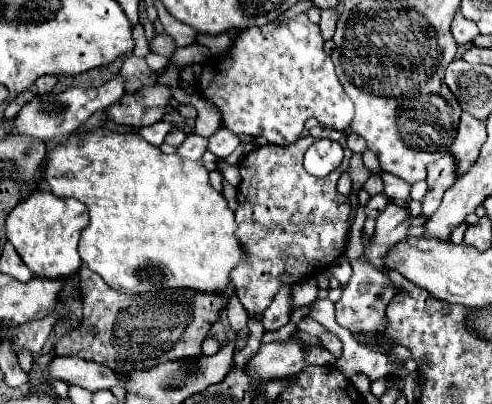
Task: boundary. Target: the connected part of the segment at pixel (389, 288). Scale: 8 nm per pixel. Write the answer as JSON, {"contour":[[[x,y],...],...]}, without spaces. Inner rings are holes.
{"contour":[[[361,230],[361,244],[363,244],[363,254],[351,262],[353,266],[353,276],[349,280],[349,284],[343,286],[343,296],[341,300],[335,304],[337,310],[337,324],[351,330],[353,334],[381,334],[387,328],[387,320],[385,320],[385,308],[389,304],[389,300],[393,300],[393,296],[397,296],[397,288],[395,284],[389,280],[389,274],[385,270],[377,270],[377,268],[369,268],[369,264],[365,264],[365,248],[369,248],[373,236],[367,236]]]}

